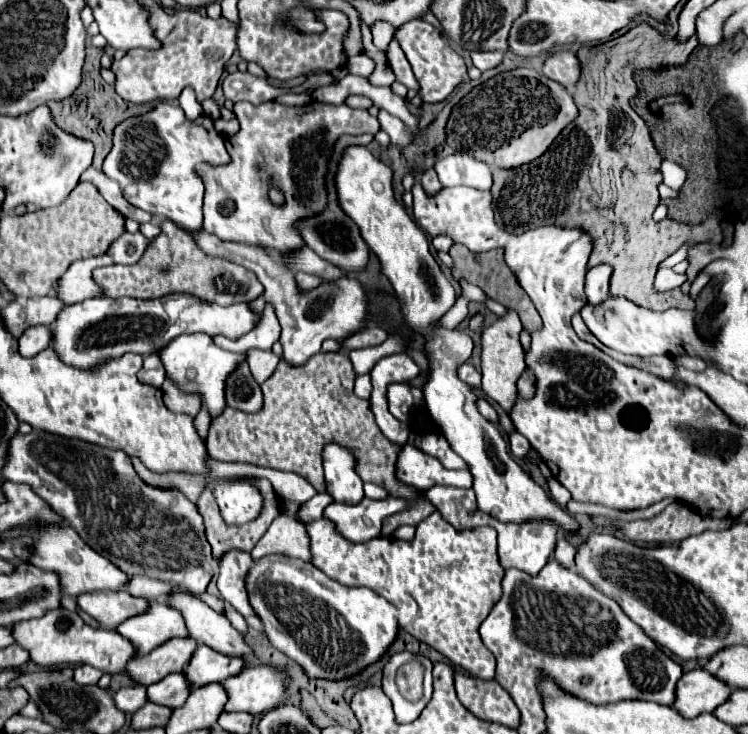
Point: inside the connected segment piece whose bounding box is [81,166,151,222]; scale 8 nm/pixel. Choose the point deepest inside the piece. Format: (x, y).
(109, 189)

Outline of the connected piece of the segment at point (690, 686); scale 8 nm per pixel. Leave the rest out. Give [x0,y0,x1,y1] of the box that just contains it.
[671,668,731,716]

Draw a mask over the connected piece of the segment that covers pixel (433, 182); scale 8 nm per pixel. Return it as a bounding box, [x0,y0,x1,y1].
[421,168,443,196]

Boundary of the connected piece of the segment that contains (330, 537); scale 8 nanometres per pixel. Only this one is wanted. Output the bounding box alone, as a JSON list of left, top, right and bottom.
[307,512,505,680]

